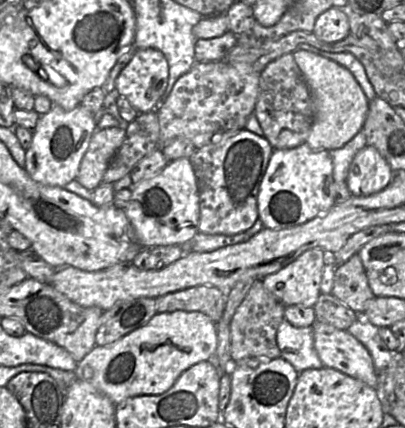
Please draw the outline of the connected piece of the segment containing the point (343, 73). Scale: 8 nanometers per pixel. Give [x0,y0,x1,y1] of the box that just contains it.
[276,49,370,149]

